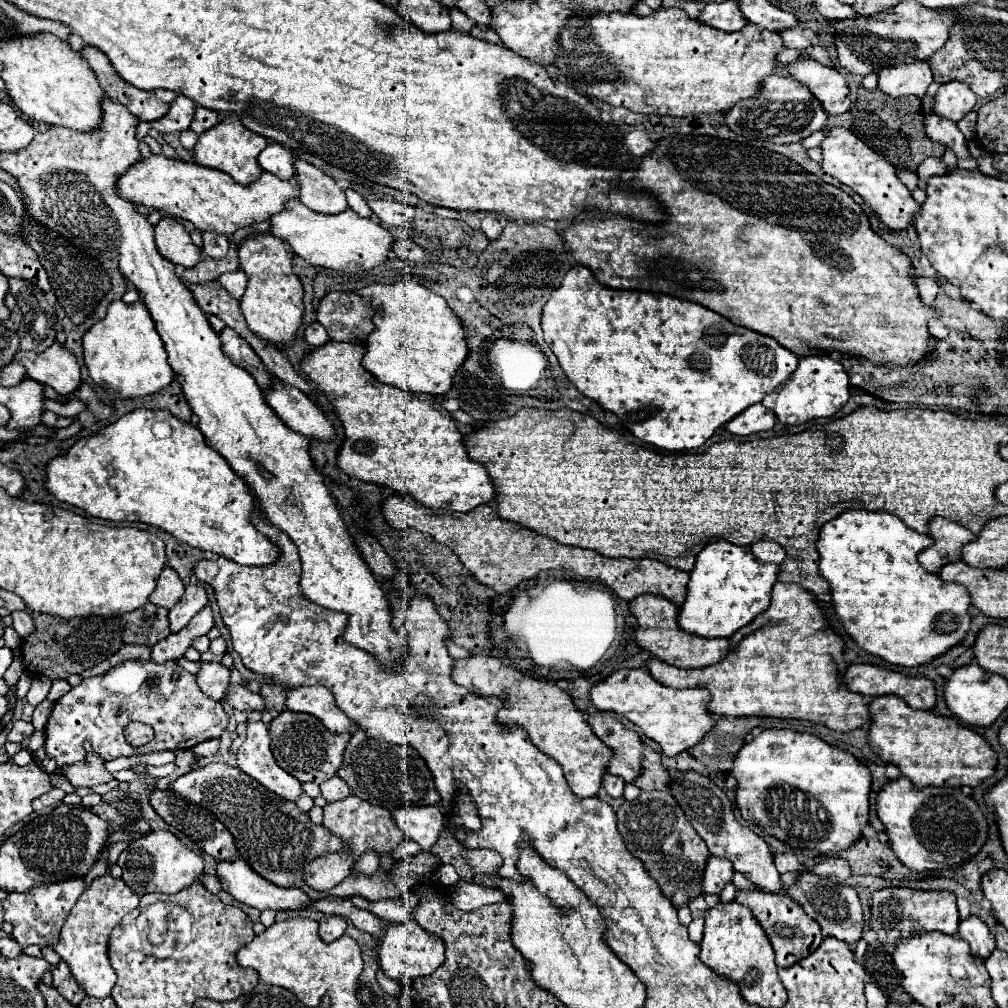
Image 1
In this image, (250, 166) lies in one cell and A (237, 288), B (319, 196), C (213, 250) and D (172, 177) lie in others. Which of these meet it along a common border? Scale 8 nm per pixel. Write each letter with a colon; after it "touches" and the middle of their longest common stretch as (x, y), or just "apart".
A: apart
B: apart
C: apart
D: touches (228, 174)

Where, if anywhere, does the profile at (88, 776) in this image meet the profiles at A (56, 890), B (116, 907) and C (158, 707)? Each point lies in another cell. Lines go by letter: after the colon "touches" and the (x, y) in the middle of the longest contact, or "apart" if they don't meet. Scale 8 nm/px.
A: apart
B: apart
C: touches (73, 763)

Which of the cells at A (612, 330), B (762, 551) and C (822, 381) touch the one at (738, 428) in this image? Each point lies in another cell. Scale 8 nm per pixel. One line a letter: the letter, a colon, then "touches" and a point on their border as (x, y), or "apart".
A: touches (740, 412)
B: apart
C: touches (771, 410)

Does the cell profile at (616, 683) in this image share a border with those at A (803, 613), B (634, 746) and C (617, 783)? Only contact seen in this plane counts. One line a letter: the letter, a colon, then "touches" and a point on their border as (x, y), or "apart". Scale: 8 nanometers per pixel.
A: touches (681, 688)
B: touches (609, 712)
C: apart

